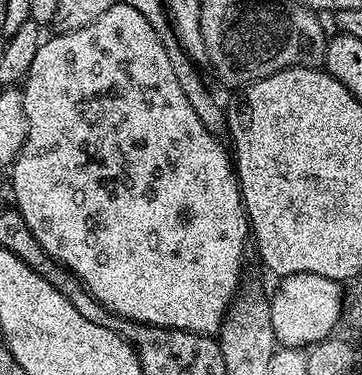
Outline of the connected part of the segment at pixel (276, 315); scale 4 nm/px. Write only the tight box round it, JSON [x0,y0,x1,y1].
[269,274,343,349]

